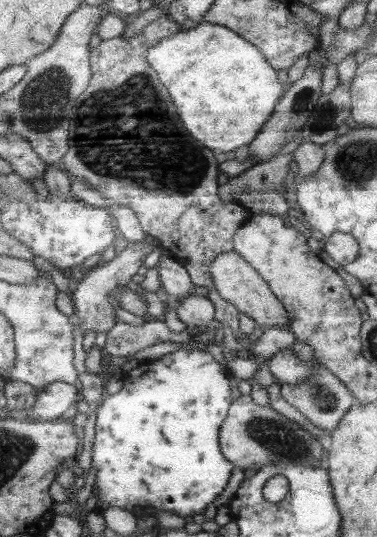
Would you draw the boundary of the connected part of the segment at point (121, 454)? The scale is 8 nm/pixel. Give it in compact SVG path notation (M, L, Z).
M180 348L172 353L167 353L154 361L139 363L138 366L128 372L122 372L122 389L112 396L104 398L104 404L98 410L98 420L96 422L96 436L94 439L93 462L96 468L98 503L101 511L106 511L110 507L120 507L124 511L132 513L136 517L155 516L158 513L172 513L172 515L196 516L202 515L208 506L227 487L234 465L232 465L223 455L219 446L219 433L222 422L226 419L230 404L232 403L232 393L230 391L229 374L226 368L222 368L216 359L203 350L188 350Z

